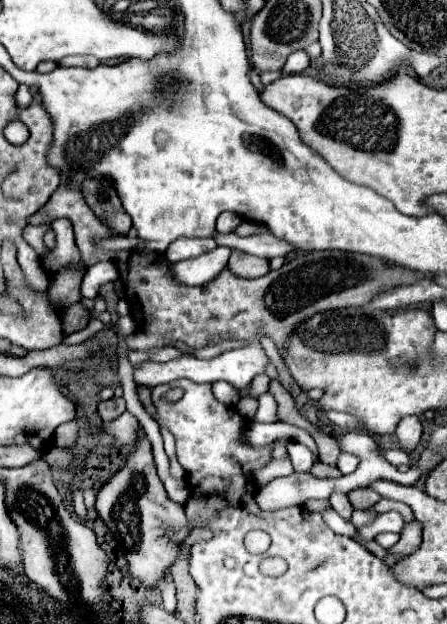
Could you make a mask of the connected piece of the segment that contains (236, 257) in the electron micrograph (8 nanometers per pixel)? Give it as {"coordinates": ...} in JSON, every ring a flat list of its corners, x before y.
{"coordinates":[[231,250,231,260,227,268,239,278,259,278,269,272,269,264,265,258,257,258,239,250]]}

